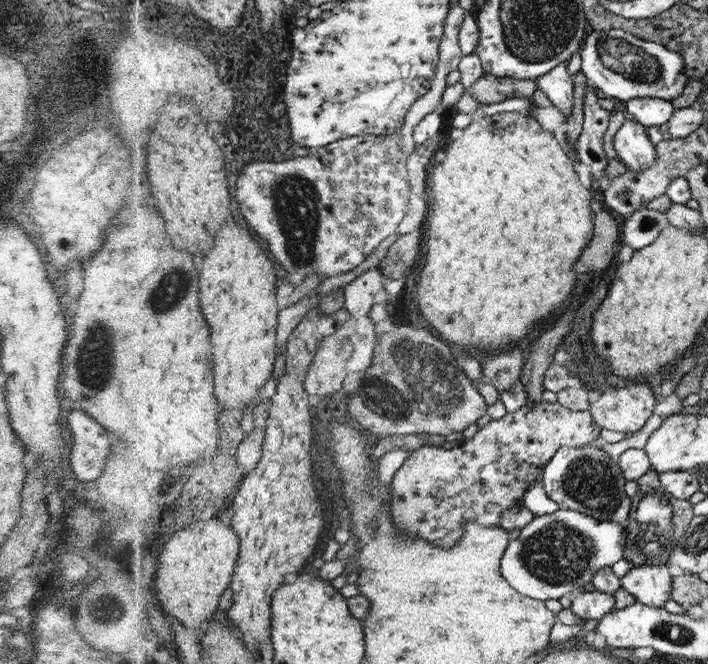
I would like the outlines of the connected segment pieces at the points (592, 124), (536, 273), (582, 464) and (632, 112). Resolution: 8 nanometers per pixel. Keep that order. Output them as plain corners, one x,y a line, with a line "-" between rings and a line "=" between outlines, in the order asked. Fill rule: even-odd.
587,83
586,94
584,94
584,120
583,132
576,144
578,159
590,166
593,178
604,184
609,179
604,168
608,166
608,157
604,151
604,132
608,128
610,112
602,107
601,96
=
502,112
492,116
481,116
474,119
468,127
464,129
464,134
452,144
443,145
441,152
445,154
442,161
438,161
438,166
432,170
432,183
428,182
427,195
428,212
425,220
428,220
430,228
426,228
426,263
422,272
418,272
416,280
416,290
418,294
418,304
424,318
428,320
431,328
436,328
438,336
449,343
456,343
464,347
471,347
480,352
502,350
502,346
510,342
518,342
518,338
524,338
528,334
528,326
532,322
538,322
540,318
546,318
558,306
564,304
568,298
572,286
574,286
574,272
572,264
578,261
582,250
591,242
595,235
596,208
592,208
592,187
584,184
580,180
580,172
576,172
576,160
572,160
572,152
560,144
560,136
552,132
552,128
544,128
536,116
522,115
518,112
=
600,443
588,444
582,448
574,446
560,447
559,451
544,468
542,484
548,498
559,504
562,510
577,510
598,520
612,520
622,526
622,532
628,532
628,514
631,498
624,491
624,478
619,463
599,448
=
632,98
624,101
628,114
645,127
660,126
670,120
674,112
672,101
662,98

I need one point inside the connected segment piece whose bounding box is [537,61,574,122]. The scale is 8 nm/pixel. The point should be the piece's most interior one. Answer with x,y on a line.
558,85

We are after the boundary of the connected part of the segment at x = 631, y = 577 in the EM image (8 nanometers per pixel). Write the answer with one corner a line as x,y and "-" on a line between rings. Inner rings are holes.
657,560
630,569
620,578
620,586
630,592
638,603
667,607
674,590
673,581
668,564

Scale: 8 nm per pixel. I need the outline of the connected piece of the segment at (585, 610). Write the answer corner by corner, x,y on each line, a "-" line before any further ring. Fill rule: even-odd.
594,589
591,593
575,592
572,596
573,604
569,607
579,618
600,620
605,614
613,612
616,598
612,593
604,593

